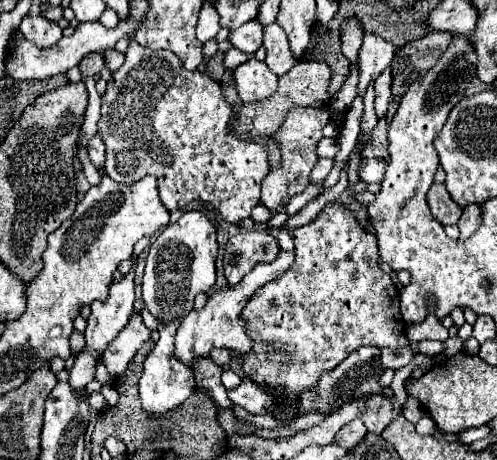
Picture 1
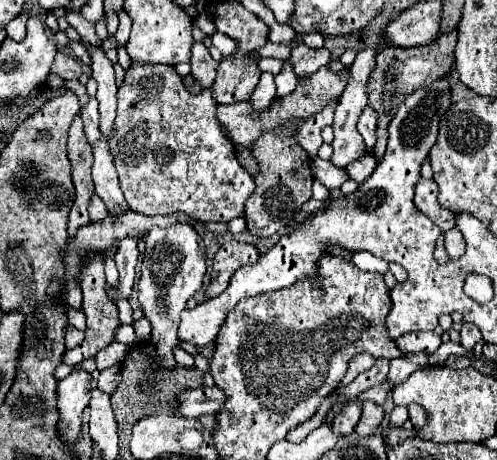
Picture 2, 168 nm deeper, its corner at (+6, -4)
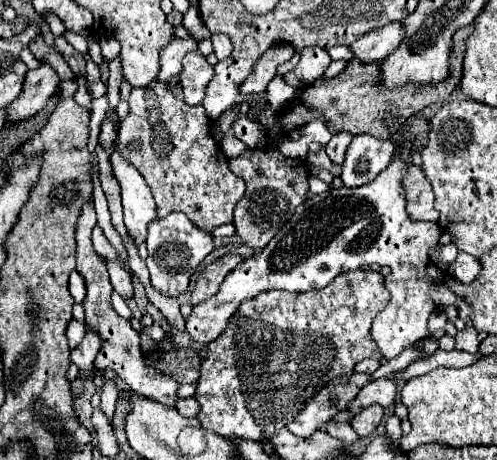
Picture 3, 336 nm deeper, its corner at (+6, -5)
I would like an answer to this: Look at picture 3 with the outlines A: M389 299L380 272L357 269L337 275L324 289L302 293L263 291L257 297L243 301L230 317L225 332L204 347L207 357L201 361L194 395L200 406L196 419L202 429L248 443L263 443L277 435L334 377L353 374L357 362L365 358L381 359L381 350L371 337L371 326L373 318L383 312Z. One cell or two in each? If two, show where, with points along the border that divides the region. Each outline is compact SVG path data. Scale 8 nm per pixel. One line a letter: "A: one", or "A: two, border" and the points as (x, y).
A: one

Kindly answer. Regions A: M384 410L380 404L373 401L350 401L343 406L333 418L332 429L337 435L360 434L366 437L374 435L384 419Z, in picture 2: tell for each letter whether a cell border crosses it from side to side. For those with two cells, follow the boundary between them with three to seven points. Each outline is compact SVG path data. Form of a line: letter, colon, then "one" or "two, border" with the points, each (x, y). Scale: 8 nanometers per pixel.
A: two, border (363, 403), (359, 417), (354, 431)

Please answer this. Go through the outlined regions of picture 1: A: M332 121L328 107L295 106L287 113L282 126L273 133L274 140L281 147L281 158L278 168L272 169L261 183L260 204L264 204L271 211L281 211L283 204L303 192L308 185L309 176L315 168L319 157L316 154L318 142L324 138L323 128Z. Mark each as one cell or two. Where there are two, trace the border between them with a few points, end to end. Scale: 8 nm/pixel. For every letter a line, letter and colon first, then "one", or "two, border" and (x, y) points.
A: one

